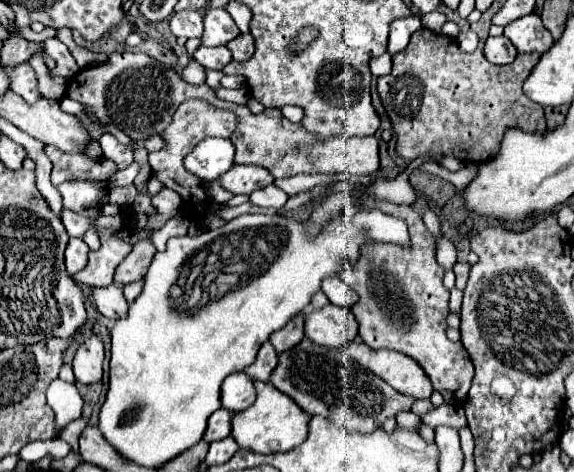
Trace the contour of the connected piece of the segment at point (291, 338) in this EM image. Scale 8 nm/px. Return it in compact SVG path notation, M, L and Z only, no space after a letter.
M303 314L295 316L281 330L271 334L269 340L271 340L271 344L273 344L277 354L281 354L281 352L285 352L285 350L289 350L289 348L293 348L295 344L301 342L301 338L305 336L305 332L303 332L303 320L305 320Z

